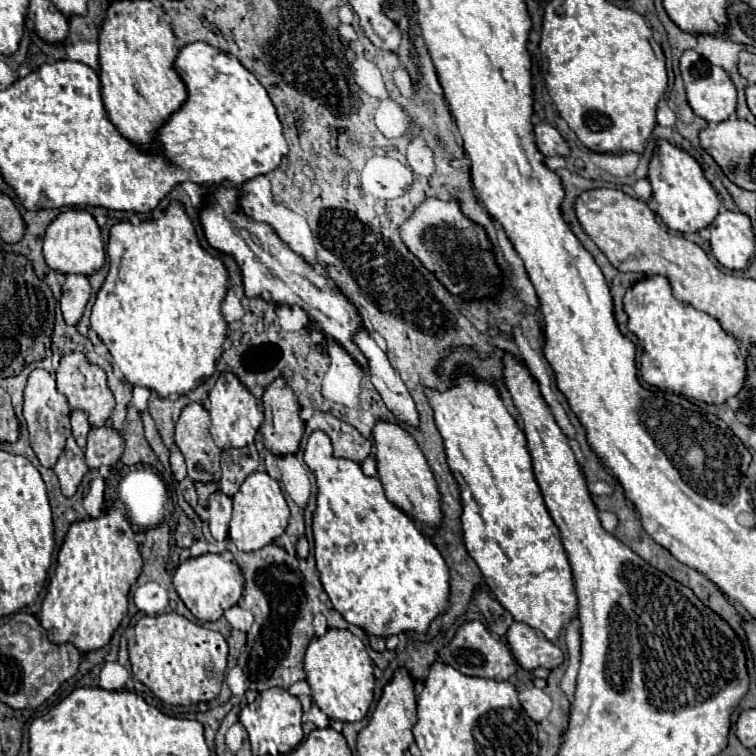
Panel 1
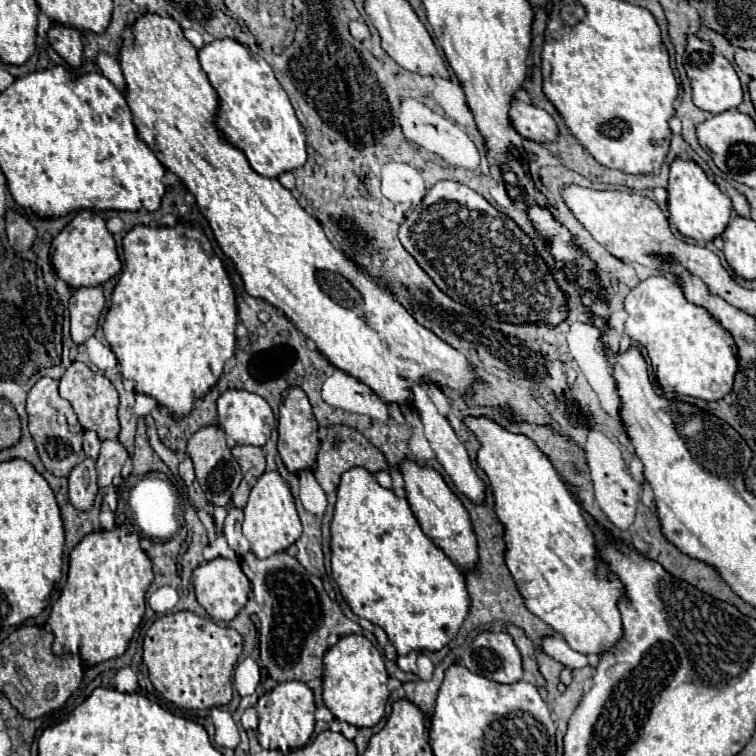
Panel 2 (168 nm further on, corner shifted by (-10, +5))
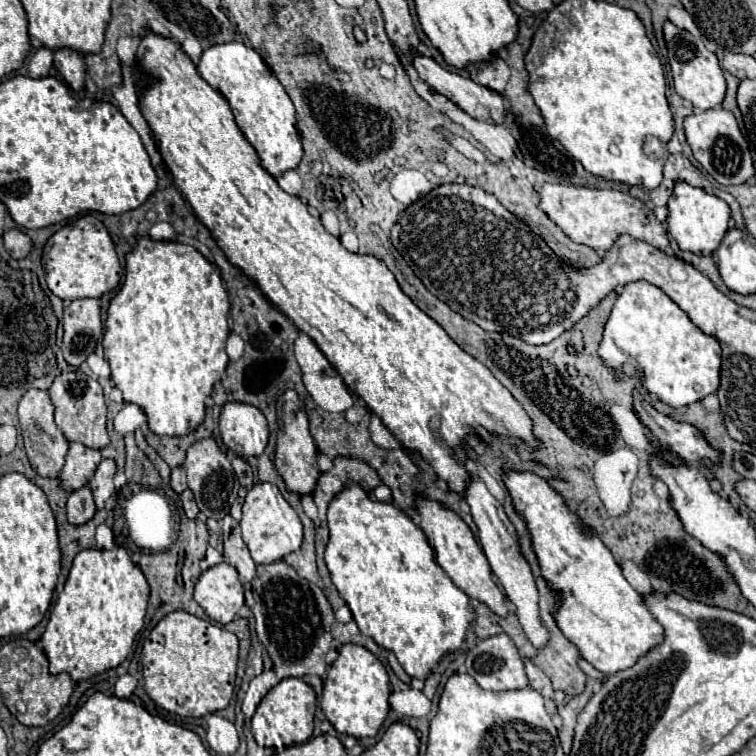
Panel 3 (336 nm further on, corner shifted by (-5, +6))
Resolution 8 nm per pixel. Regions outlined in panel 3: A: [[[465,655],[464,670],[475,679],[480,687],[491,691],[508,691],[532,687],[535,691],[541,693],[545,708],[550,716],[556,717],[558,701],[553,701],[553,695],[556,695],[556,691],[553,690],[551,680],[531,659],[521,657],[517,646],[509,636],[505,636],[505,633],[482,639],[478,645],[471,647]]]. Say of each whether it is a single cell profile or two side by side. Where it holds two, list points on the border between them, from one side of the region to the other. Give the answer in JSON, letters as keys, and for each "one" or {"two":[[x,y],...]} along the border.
{"A":{"two":[[524,658],[523,667],[528,686]]}}

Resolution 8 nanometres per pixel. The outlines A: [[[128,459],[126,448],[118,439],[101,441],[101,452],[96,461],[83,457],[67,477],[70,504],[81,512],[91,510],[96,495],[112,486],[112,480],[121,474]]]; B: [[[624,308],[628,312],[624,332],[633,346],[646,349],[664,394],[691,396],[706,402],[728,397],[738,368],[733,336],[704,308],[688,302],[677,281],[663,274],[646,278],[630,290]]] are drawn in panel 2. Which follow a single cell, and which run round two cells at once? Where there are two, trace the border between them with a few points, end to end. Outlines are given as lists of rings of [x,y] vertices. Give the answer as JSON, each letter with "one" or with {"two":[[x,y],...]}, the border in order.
{"A":{"two":[[95,461],[96,483],[100,489]]},"B":"one"}

